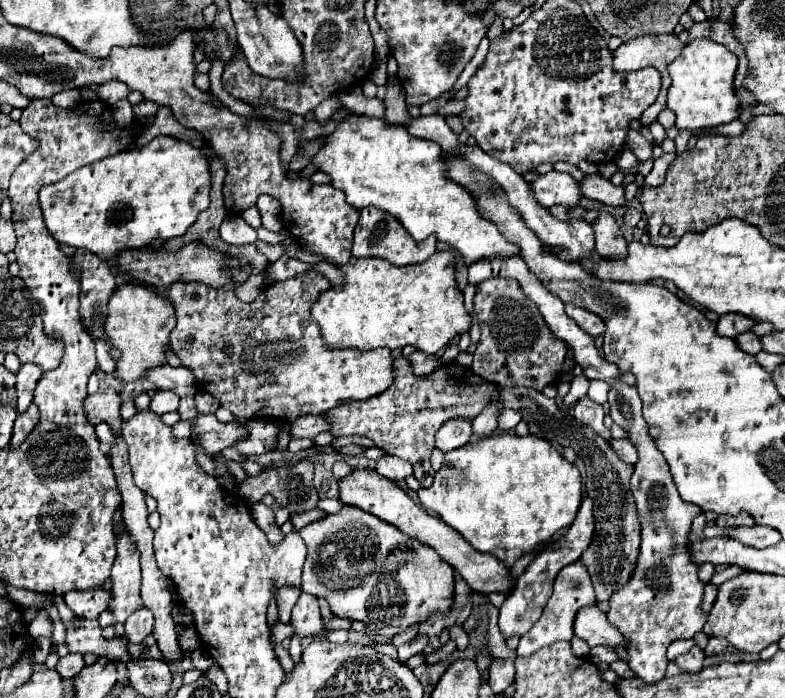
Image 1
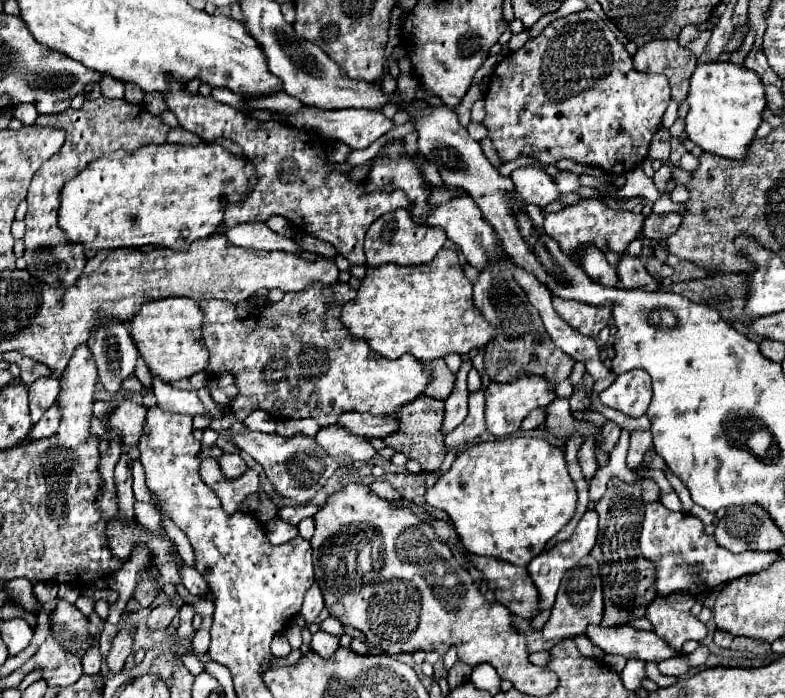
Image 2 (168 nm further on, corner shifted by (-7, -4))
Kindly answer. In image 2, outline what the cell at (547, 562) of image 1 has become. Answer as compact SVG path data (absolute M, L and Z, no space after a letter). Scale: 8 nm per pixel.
M590 509L590 511L584 513L582 521L578 523L578 527L574 529L574 533L572 533L572 537L570 537L568 541L558 543L558 545L552 547L550 551L544 551L544 553L540 553L538 557L534 557L534 559L530 561L528 573L530 573L530 577L532 577L532 581L534 581L536 589L538 589L538 595L540 595L540 597L538 597L538 611L540 611L540 613L552 609L554 597L556 597L556 591L558 591L558 585L560 585L560 579L564 577L564 573L566 573L568 569L572 569L582 557L586 557L586 555L592 551L592 547L594 547L594 543L596 543L596 533L598 533L596 511Z

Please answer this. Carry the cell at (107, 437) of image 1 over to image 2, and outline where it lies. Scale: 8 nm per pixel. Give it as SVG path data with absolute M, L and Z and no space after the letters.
M138 459L132 463L132 471L134 471L134 495L136 495L136 501L148 501L148 503L154 503L156 507L160 507L158 499L148 491L146 483L144 483L144 467L142 467L142 463Z

